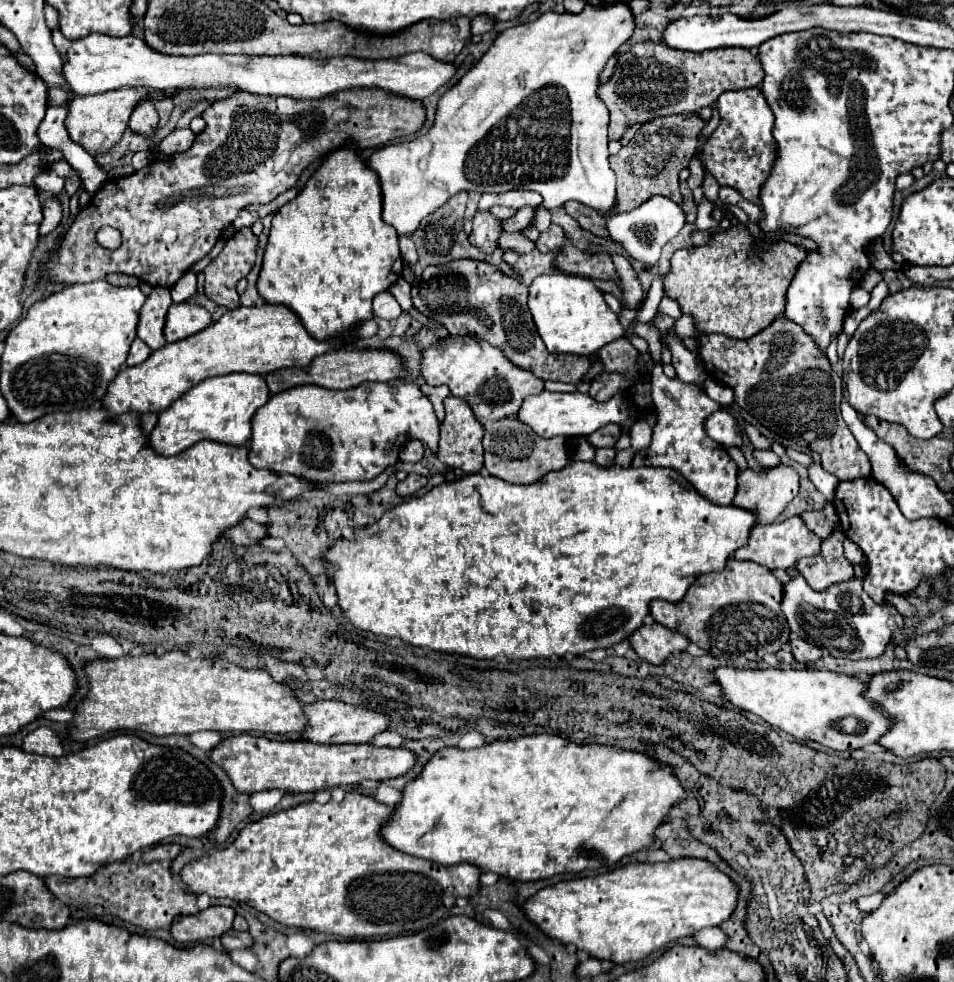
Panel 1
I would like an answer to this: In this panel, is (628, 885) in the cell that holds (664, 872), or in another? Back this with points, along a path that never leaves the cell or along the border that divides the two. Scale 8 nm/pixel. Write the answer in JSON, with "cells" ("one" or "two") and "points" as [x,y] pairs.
{"cells":"one","points":[[645,879]]}

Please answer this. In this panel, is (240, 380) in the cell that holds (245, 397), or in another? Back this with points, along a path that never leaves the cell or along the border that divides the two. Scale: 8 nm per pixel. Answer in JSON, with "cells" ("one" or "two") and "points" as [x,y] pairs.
{"cells":"one","points":[[246,397]]}

